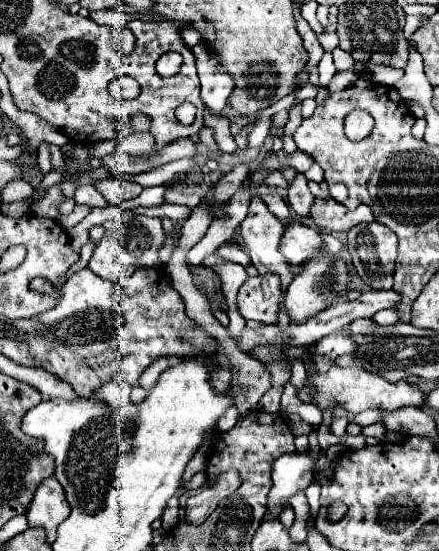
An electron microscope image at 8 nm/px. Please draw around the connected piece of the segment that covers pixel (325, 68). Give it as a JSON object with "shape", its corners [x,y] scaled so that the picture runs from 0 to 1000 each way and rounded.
{"shape":[[[738,93],[722,123],[727,131],[727,154],[747,158],[747,152],[768,129],[759,113],[756,96]]]}

